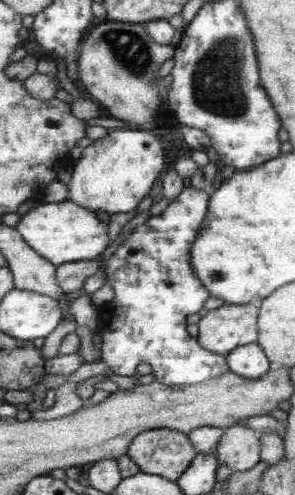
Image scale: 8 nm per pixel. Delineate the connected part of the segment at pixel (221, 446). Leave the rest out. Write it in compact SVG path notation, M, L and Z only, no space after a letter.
M238 423L223 428L215 456L233 472L250 470L261 461L262 433Z

